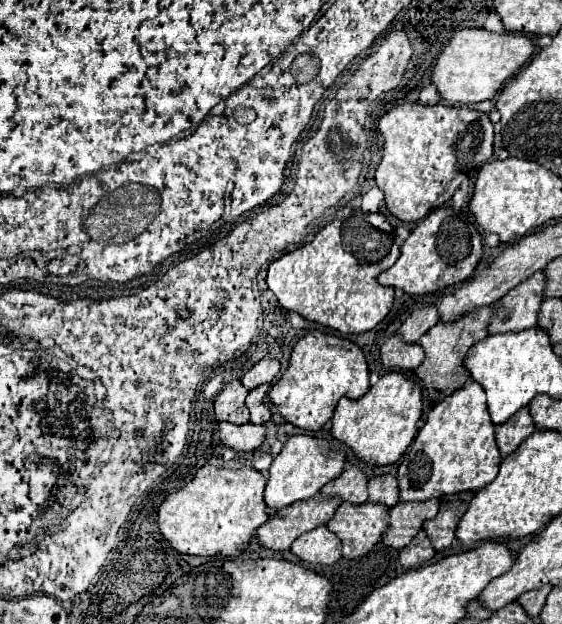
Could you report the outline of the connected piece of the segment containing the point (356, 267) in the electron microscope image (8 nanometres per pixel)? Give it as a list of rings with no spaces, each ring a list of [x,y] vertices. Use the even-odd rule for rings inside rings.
[[[333,221],[313,239],[313,243],[273,261],[267,285],[283,309],[295,311],[301,317],[339,333],[361,335],[371,331],[391,311],[393,289],[379,285],[377,277],[381,271],[389,269],[397,257],[399,245],[393,243],[393,247],[389,247],[389,255],[385,255],[385,259],[377,259],[377,263],[357,259],[357,255],[353,255],[353,251],[345,251],[345,243],[341,243],[341,221]]]

